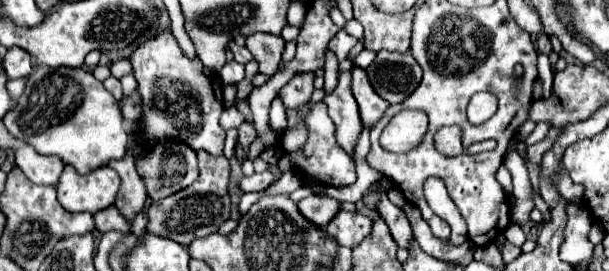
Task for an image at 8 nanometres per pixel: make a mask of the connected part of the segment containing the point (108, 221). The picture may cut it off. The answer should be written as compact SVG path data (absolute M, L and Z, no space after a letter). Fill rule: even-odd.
M107 206L105 210L99 210L95 216L95 228L99 232L109 232L109 230L119 230L127 234L131 230L131 222L119 214L117 206Z

